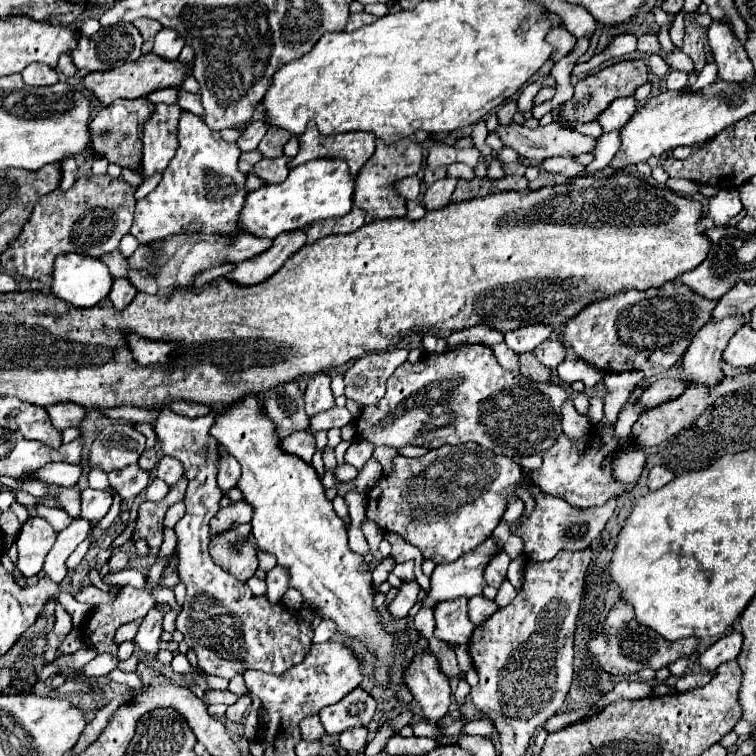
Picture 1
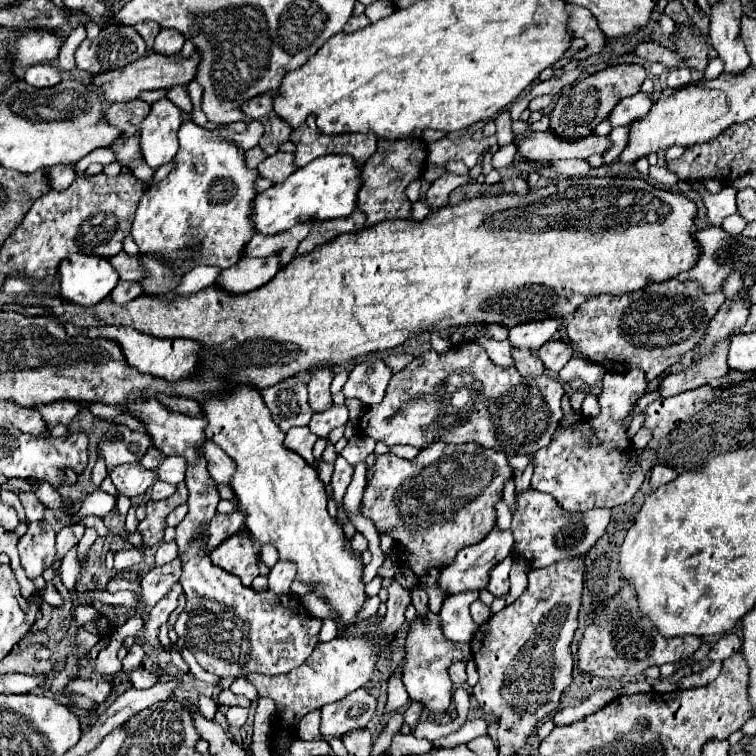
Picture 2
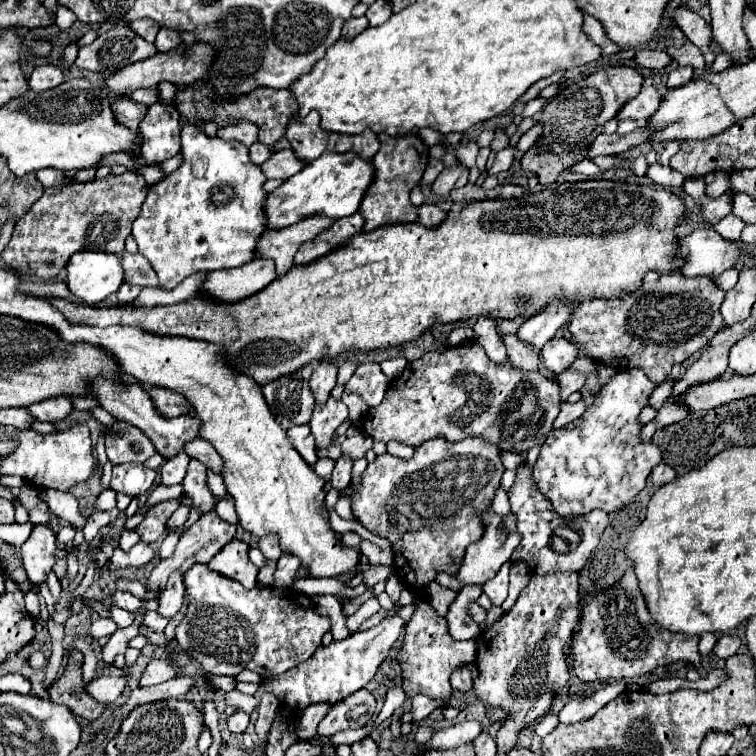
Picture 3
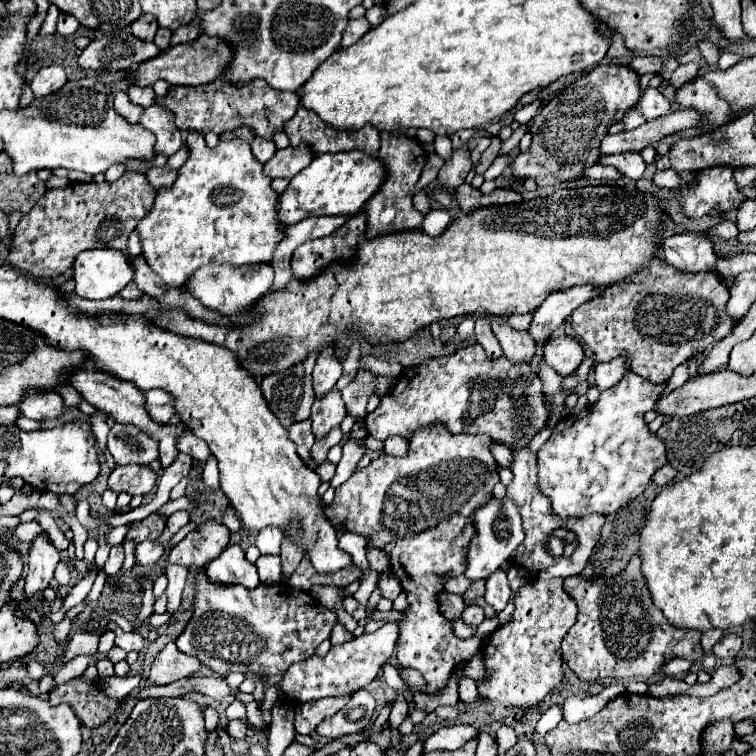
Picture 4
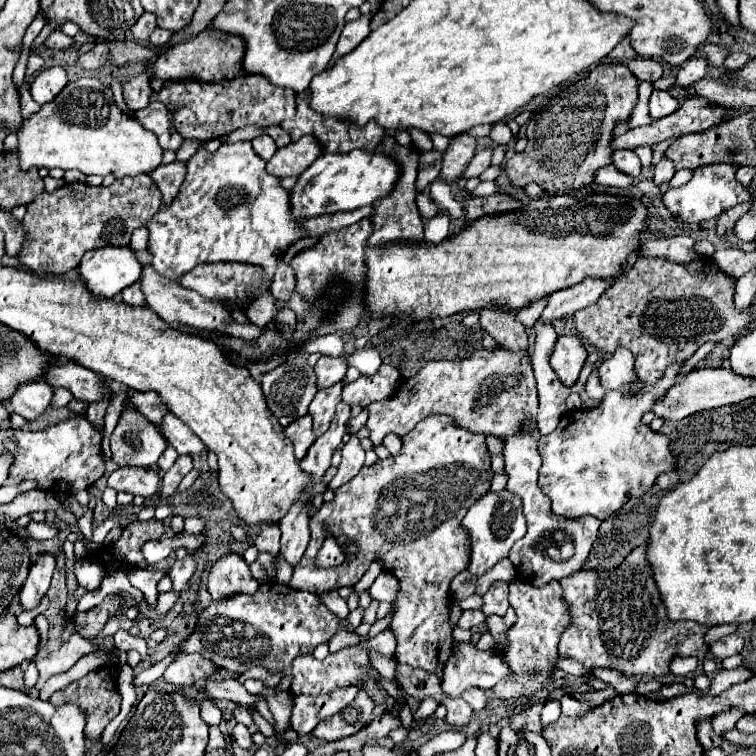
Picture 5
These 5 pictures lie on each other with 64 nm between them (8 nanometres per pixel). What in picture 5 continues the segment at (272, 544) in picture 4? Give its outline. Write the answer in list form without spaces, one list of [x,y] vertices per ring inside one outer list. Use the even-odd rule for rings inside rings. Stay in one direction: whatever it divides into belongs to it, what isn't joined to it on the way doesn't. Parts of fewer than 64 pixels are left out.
[[[266,524],[262,526],[262,530],[258,532],[254,546],[260,552],[268,552],[268,554],[278,554],[280,552],[280,528],[274,524]]]

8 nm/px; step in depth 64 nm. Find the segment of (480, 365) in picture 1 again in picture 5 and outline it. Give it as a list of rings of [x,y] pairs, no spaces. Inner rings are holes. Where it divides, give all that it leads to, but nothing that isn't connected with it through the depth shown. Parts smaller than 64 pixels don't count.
[[[498,346],[494,350],[480,350],[472,358],[466,358],[466,360],[428,362],[416,376],[404,380],[392,398],[386,398],[382,402],[372,402],[366,406],[366,410],[368,410],[366,426],[370,430],[370,440],[374,442],[374,446],[380,446],[382,438],[390,432],[396,436],[408,434],[420,420],[424,420],[426,416],[434,416],[434,414],[448,414],[452,416],[452,420],[456,420],[456,424],[472,432],[508,438],[522,428],[522,422],[526,416],[532,416],[532,418],[536,416],[536,382],[532,376],[530,354],[510,352]]]

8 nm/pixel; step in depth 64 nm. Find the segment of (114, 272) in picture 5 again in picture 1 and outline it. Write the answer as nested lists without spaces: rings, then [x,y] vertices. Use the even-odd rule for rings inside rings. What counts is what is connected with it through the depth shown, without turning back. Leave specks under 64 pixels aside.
[[[64,254],[54,264],[54,294],[78,308],[96,306],[112,288],[108,266],[100,258]]]

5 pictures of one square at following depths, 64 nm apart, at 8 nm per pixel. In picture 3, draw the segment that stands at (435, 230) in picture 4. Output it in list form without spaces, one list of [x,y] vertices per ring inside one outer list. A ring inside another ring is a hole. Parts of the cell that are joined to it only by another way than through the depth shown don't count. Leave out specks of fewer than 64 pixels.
[[[422,204],[420,208],[418,208],[418,212],[420,212],[420,224],[422,226],[426,226],[426,228],[436,228],[440,222],[444,222],[444,218],[446,218],[446,210],[442,210],[440,206],[436,206],[436,204]]]

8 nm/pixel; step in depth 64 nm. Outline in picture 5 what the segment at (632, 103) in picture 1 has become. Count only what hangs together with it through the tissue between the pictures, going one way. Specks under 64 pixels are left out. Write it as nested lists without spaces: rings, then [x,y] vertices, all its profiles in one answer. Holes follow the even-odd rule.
[[[654,90],[652,92],[652,98],[650,98],[650,116],[654,120],[664,118],[664,116],[676,112],[678,108],[680,108],[680,102],[672,94],[662,92],[662,90]]]

